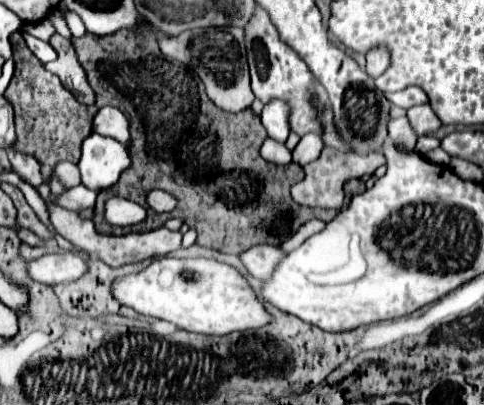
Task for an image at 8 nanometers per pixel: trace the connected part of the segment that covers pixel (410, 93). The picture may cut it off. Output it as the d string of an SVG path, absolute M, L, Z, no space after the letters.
M407 87L403 91L395 91L395 93L389 93L387 99L397 105L397 107L403 107L403 109L409 109L413 105L421 105L421 103L427 103L427 95L419 89L419 87Z

